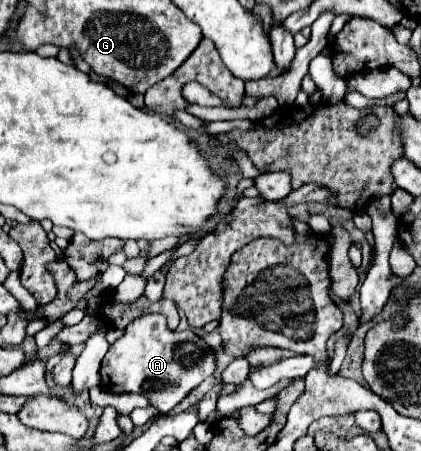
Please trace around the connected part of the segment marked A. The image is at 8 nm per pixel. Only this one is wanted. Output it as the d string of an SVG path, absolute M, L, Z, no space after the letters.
M147 313L127 325L125 335L117 339L101 363L101 389L109 393L141 393L161 413L175 409L187 393L191 393L203 379L213 375L215 355L207 343L191 329L171 331L165 317Z

